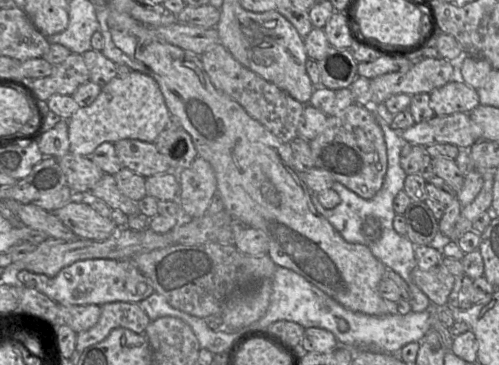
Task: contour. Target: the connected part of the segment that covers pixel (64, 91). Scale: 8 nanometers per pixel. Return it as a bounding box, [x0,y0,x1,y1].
[22,52,90,102]

